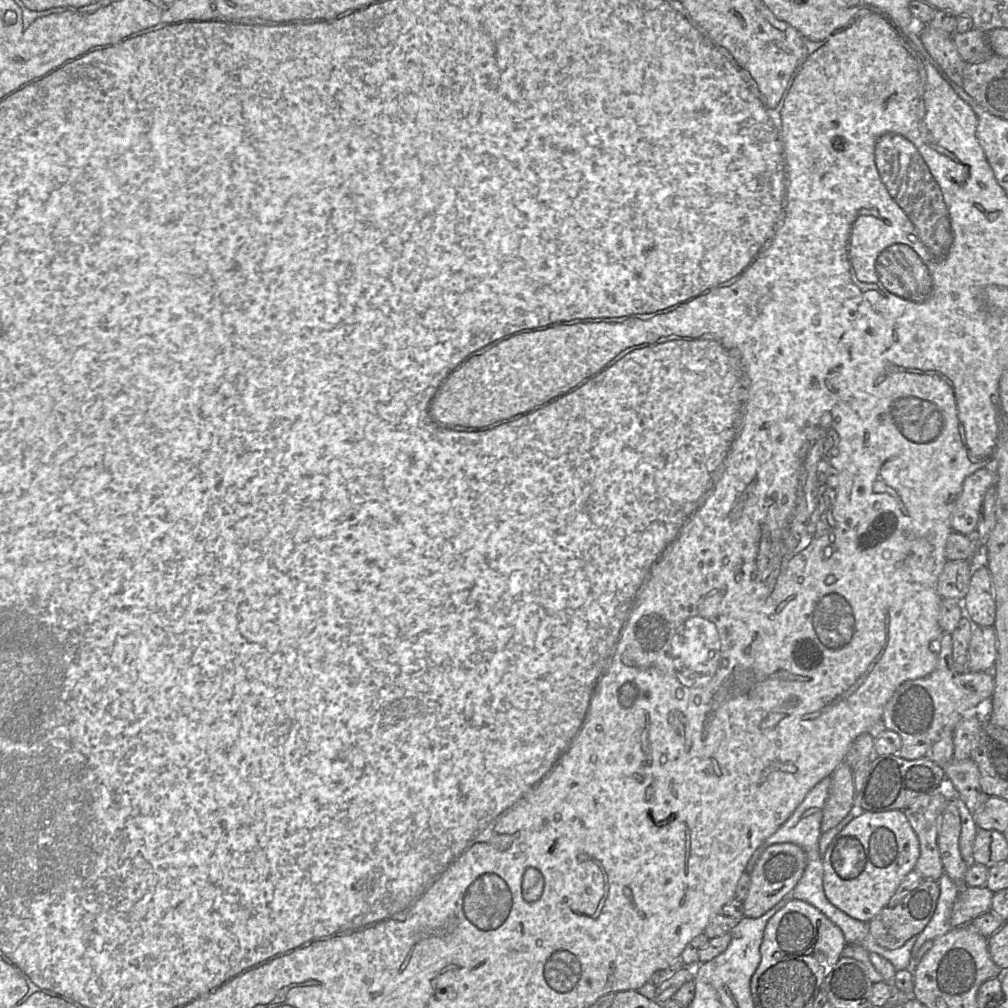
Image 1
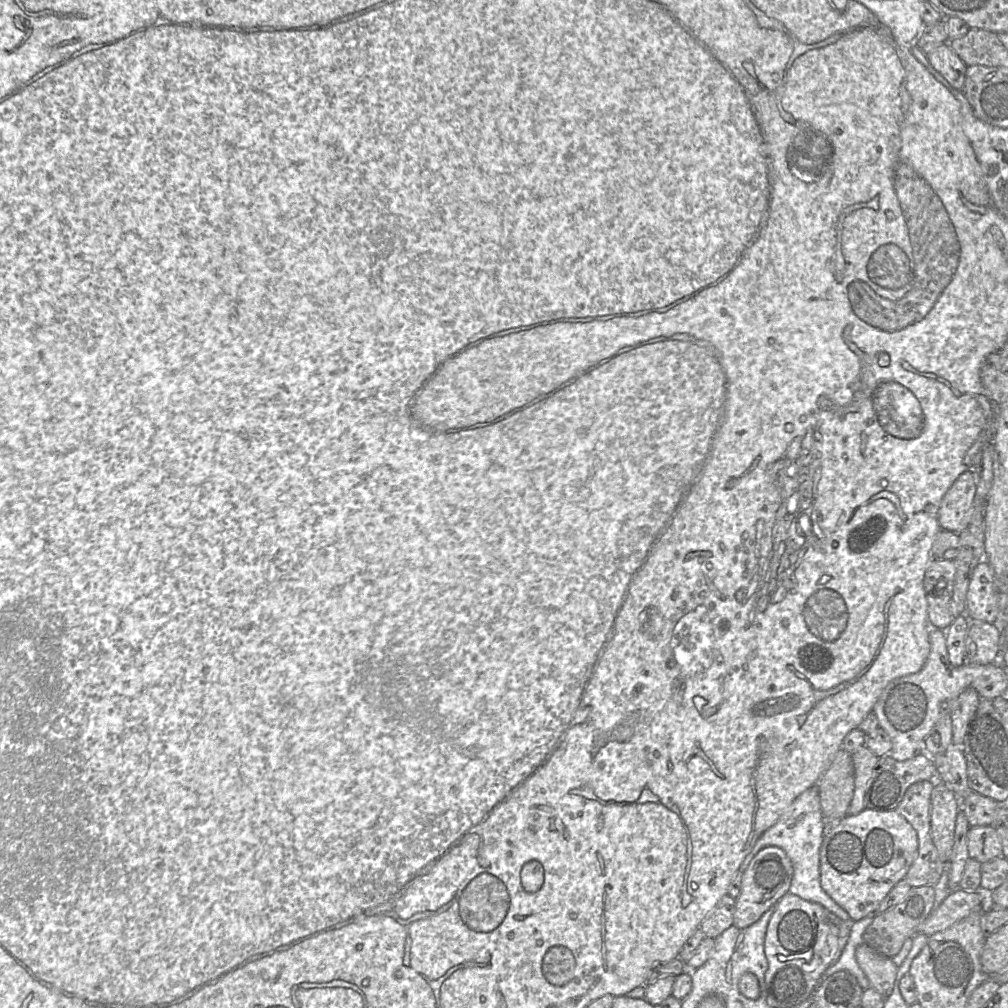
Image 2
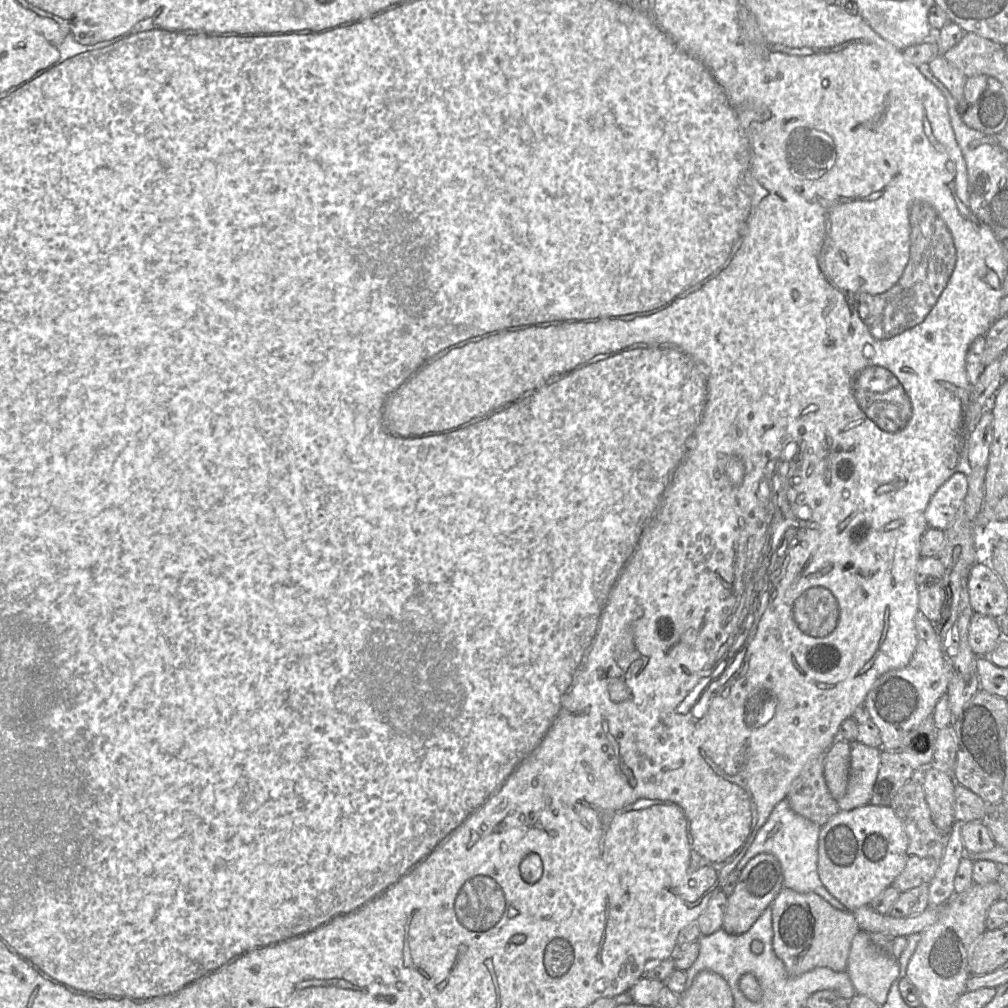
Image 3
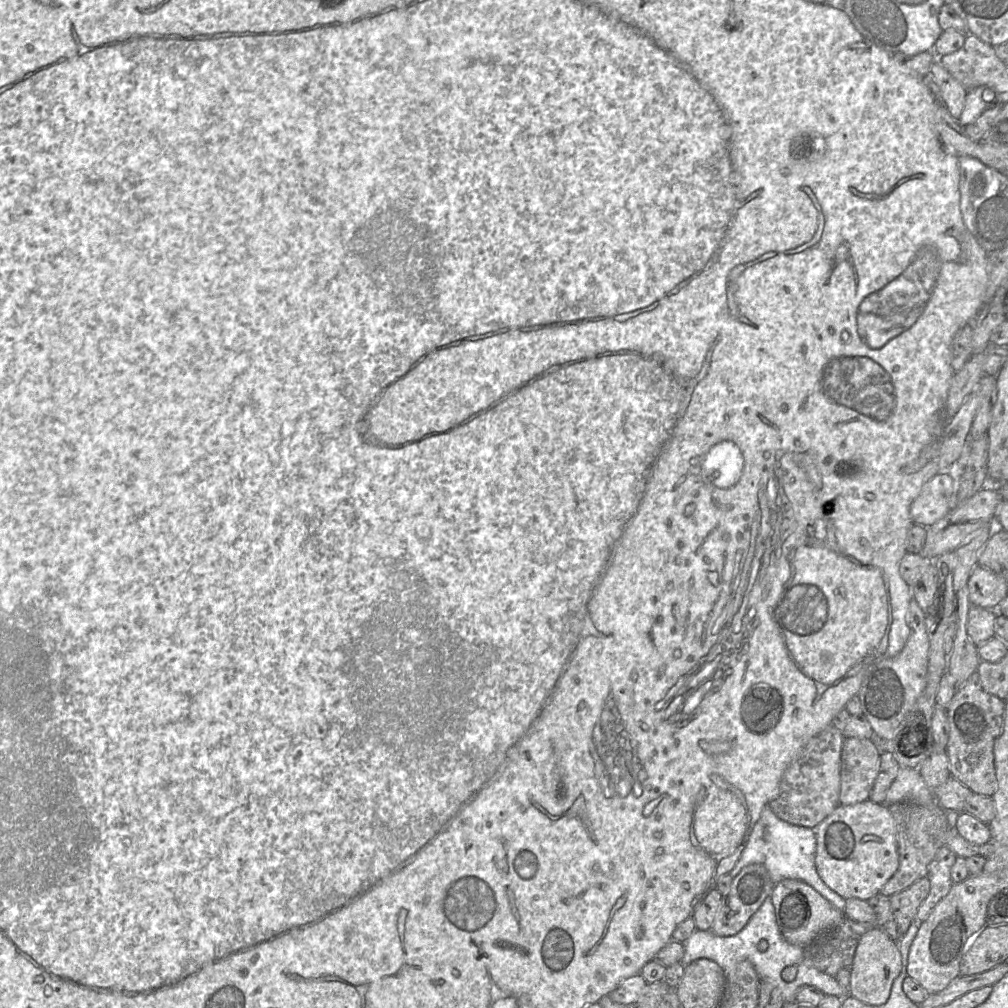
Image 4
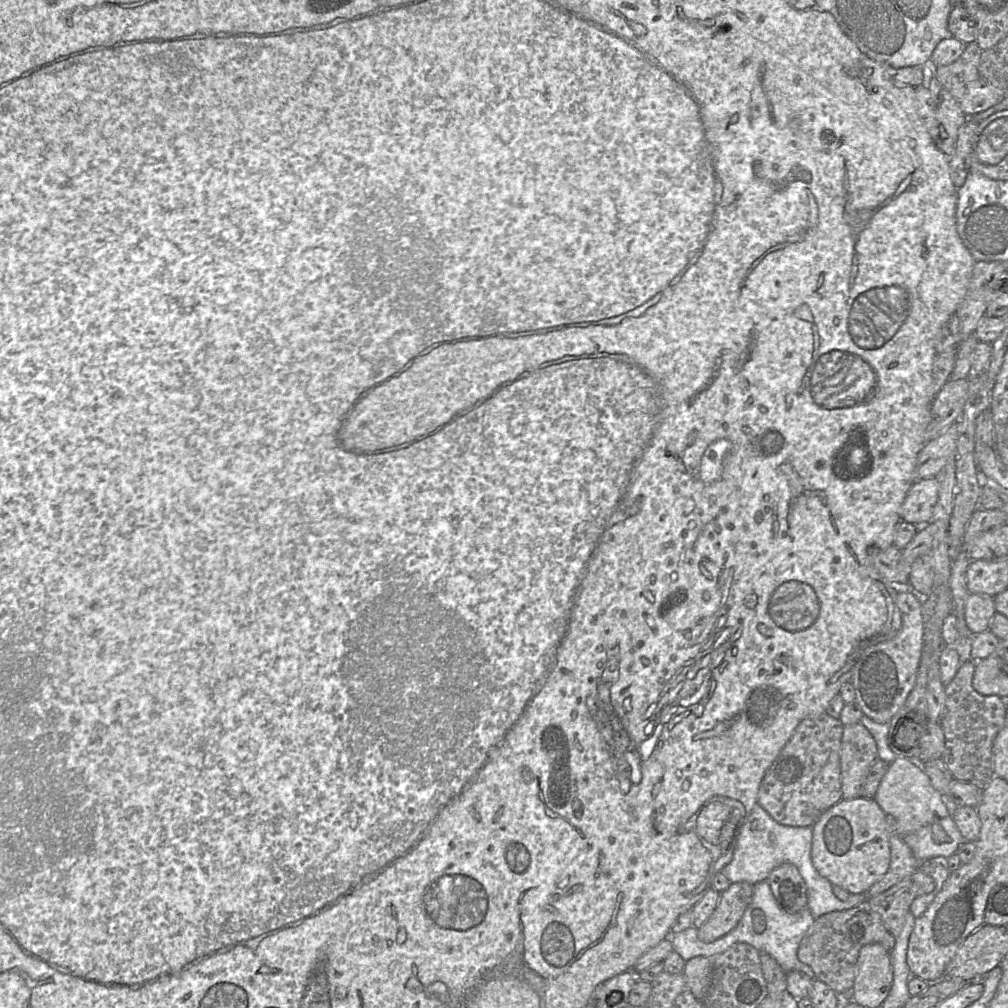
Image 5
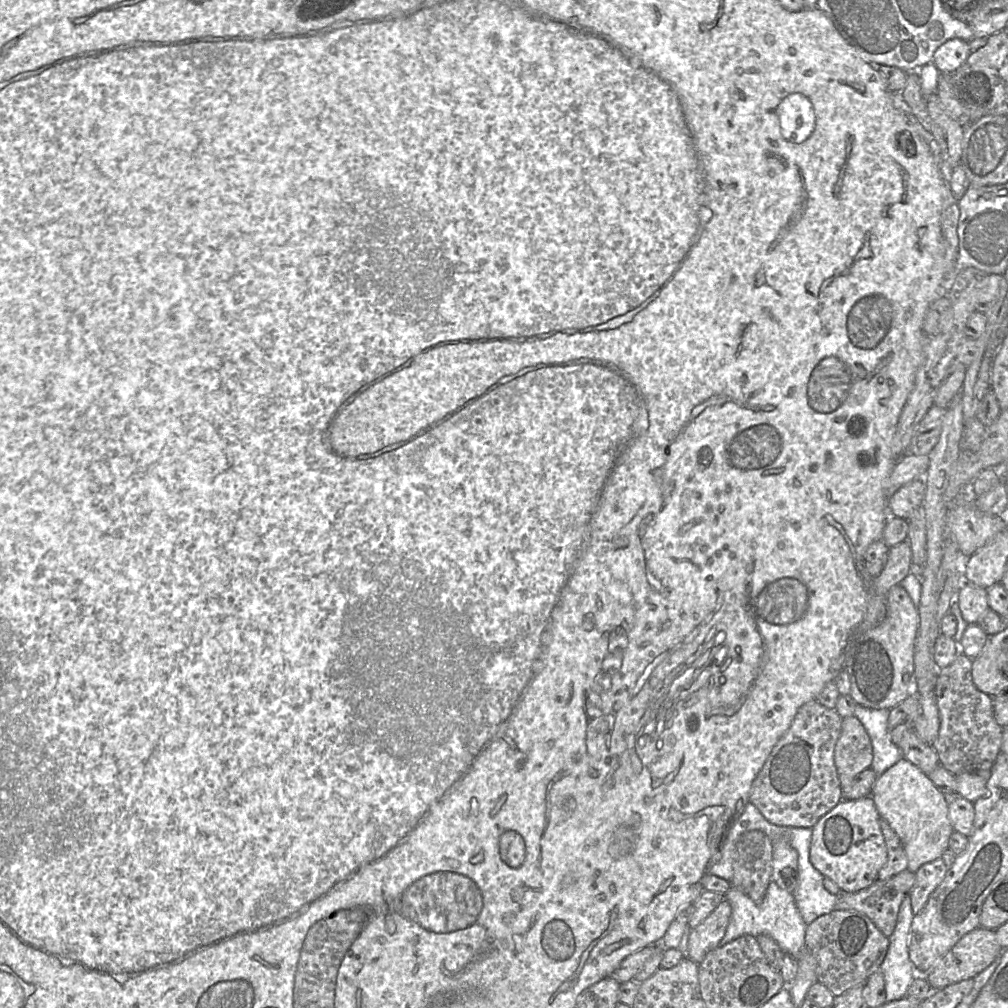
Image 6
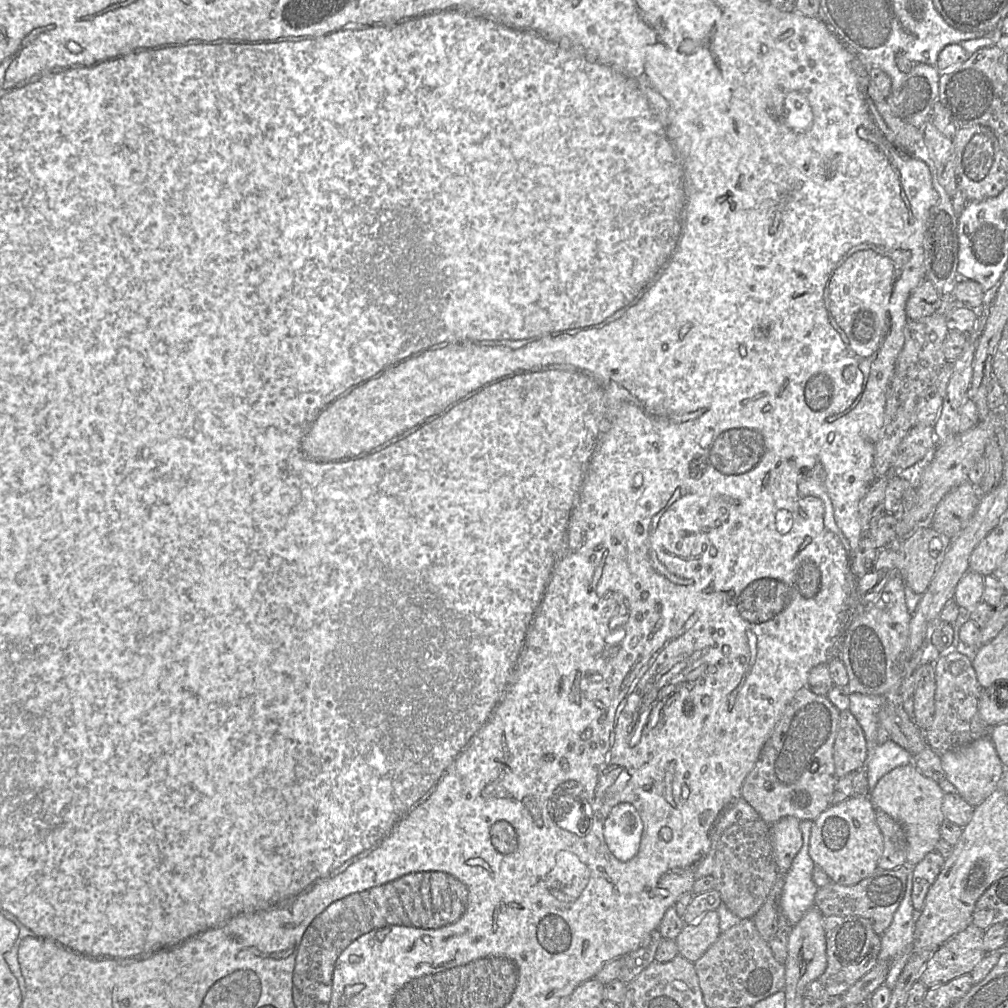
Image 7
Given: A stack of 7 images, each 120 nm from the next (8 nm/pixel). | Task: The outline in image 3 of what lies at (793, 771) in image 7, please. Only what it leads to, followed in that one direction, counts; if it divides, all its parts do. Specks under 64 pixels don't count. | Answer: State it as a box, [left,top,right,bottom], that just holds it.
[786,754,838,827]

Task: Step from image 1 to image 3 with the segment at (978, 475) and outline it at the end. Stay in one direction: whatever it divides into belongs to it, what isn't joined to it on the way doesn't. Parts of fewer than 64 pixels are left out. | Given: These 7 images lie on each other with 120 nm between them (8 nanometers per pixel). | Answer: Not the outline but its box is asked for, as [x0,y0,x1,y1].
[925,472,968,531]

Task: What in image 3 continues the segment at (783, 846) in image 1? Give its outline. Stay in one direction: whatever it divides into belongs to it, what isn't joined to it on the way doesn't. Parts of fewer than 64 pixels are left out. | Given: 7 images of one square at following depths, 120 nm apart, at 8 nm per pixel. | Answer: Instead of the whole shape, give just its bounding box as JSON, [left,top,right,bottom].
[722,853,783,935]

